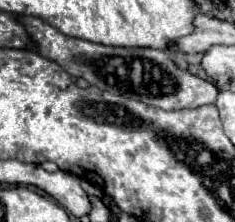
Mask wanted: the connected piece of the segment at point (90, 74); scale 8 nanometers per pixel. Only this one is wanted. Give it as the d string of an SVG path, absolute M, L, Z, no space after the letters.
M25 16L21 18L29 34L39 46L39 54L57 62L73 78L85 78L89 84L99 86L111 94L123 94L125 98L135 98L143 104L161 108L161 110L185 110L213 104L219 90L213 82L207 82L189 70L179 68L165 50L155 48L113 48L81 38L63 36L59 30L51 28L39 18Z

